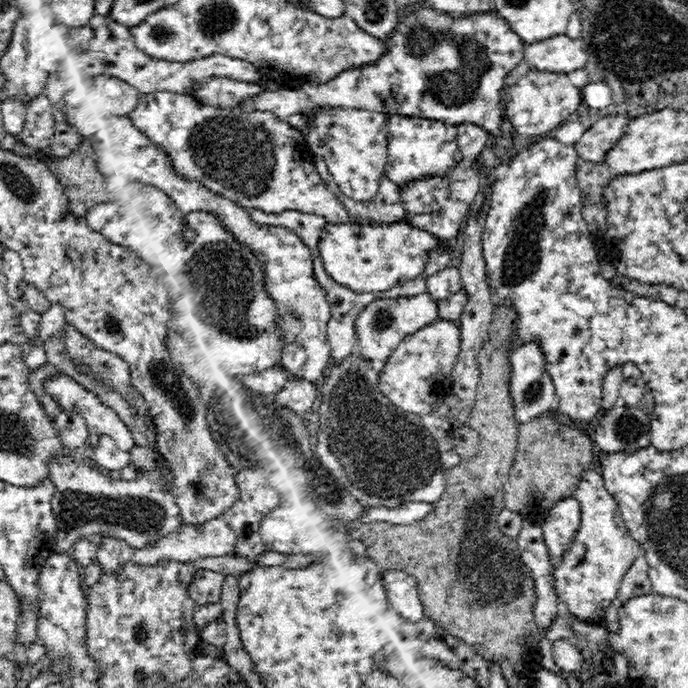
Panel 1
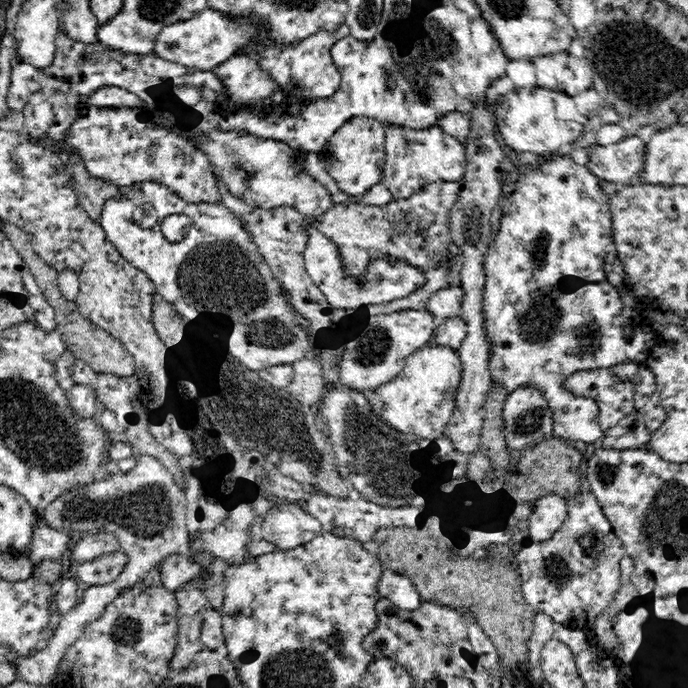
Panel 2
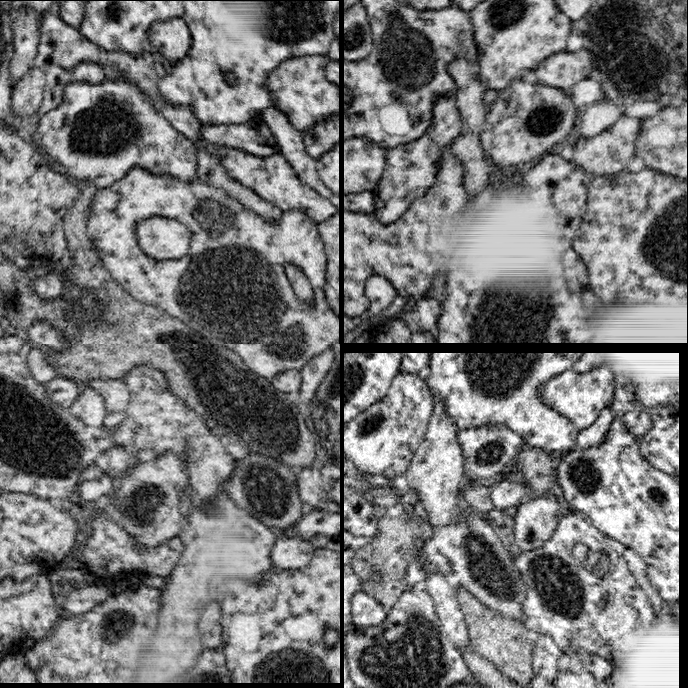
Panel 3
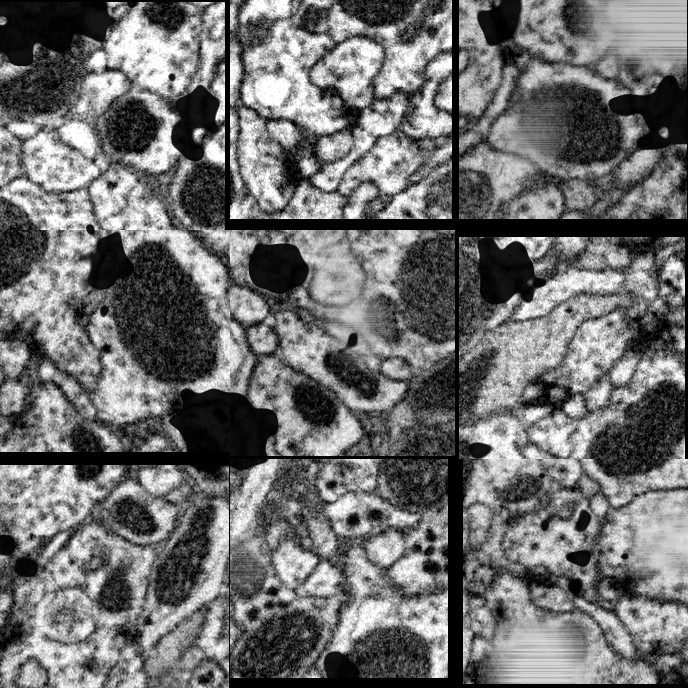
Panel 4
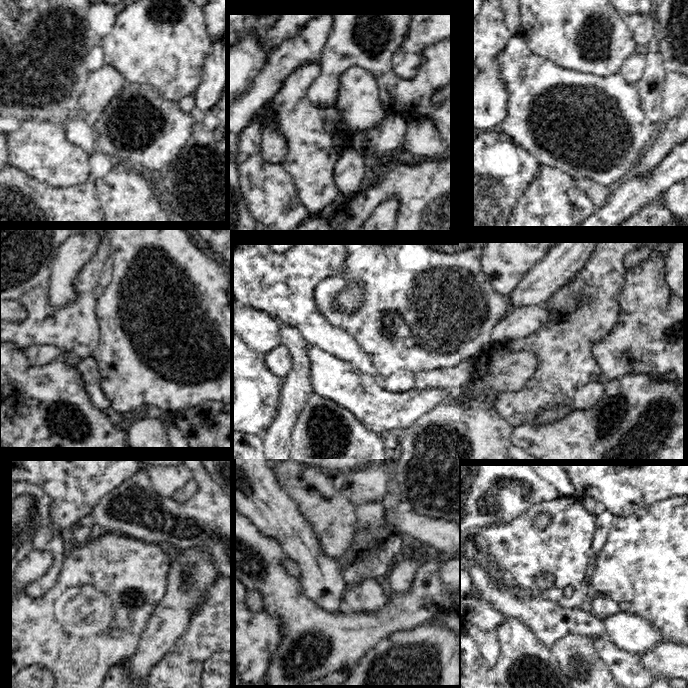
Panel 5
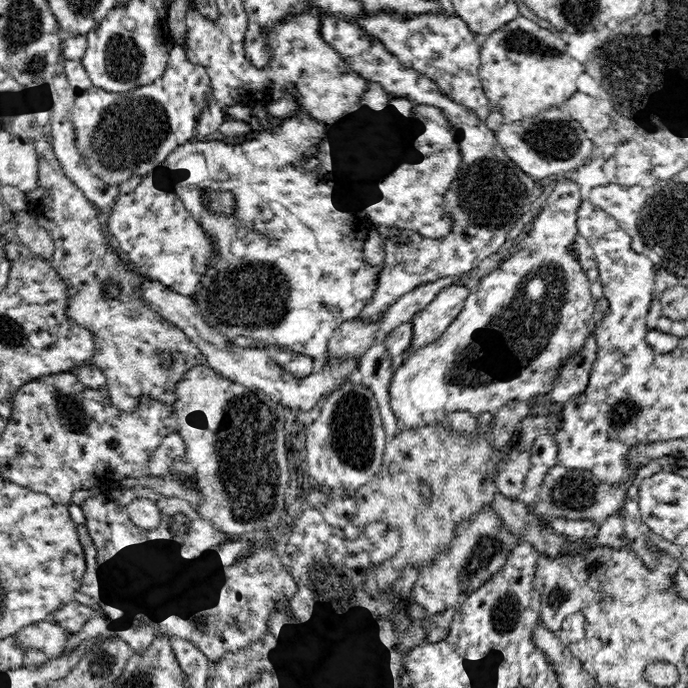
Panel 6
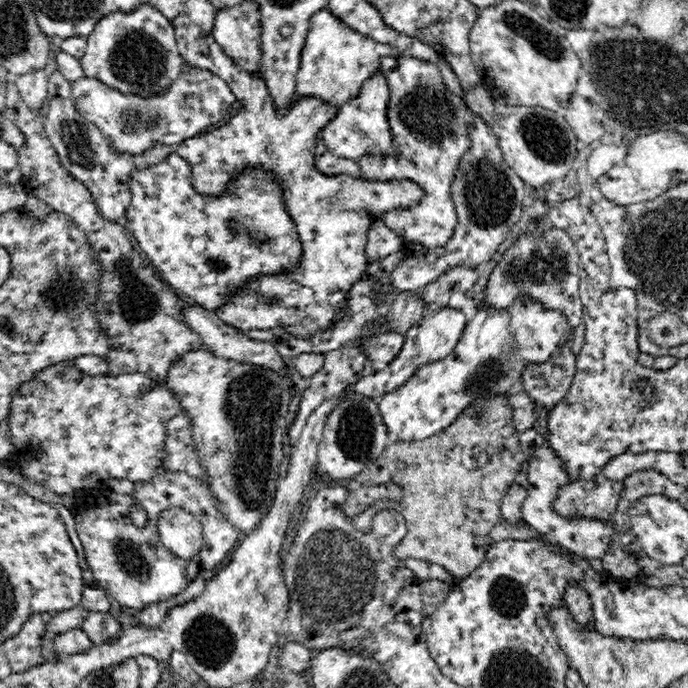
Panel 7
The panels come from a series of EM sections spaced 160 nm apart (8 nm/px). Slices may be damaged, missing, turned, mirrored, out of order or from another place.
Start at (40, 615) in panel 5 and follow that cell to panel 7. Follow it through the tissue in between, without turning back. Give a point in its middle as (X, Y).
(625, 680)

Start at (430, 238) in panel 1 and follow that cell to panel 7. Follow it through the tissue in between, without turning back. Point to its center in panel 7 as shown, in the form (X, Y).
(334, 212)

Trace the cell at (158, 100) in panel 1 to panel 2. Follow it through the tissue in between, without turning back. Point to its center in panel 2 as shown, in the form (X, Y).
(267, 174)

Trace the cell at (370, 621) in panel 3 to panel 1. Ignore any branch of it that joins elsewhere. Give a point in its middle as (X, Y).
(402, 588)

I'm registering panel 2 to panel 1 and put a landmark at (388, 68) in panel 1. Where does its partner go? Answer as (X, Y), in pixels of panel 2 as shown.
(382, 68)

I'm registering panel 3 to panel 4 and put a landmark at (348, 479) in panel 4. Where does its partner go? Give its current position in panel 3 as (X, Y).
(330, 499)

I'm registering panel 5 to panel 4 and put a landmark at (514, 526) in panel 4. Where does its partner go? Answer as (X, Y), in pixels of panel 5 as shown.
(512, 537)

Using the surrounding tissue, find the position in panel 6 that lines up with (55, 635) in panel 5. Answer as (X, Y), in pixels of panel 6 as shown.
(636, 617)

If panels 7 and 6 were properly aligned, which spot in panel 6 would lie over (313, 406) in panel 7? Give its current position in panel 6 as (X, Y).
(305, 416)

